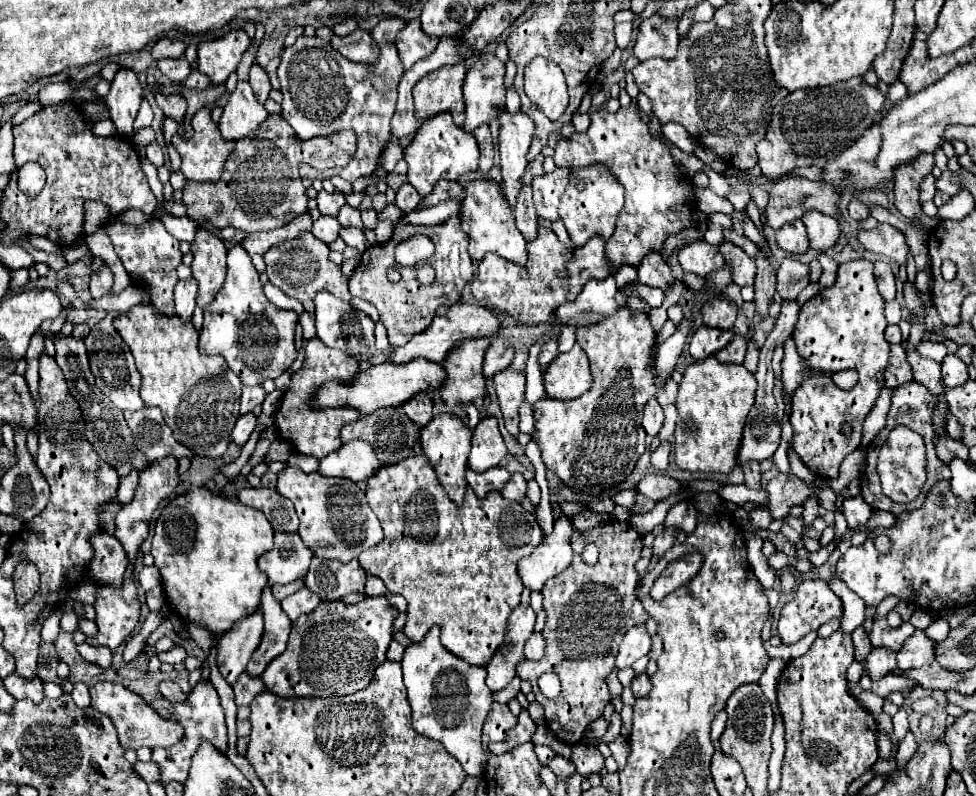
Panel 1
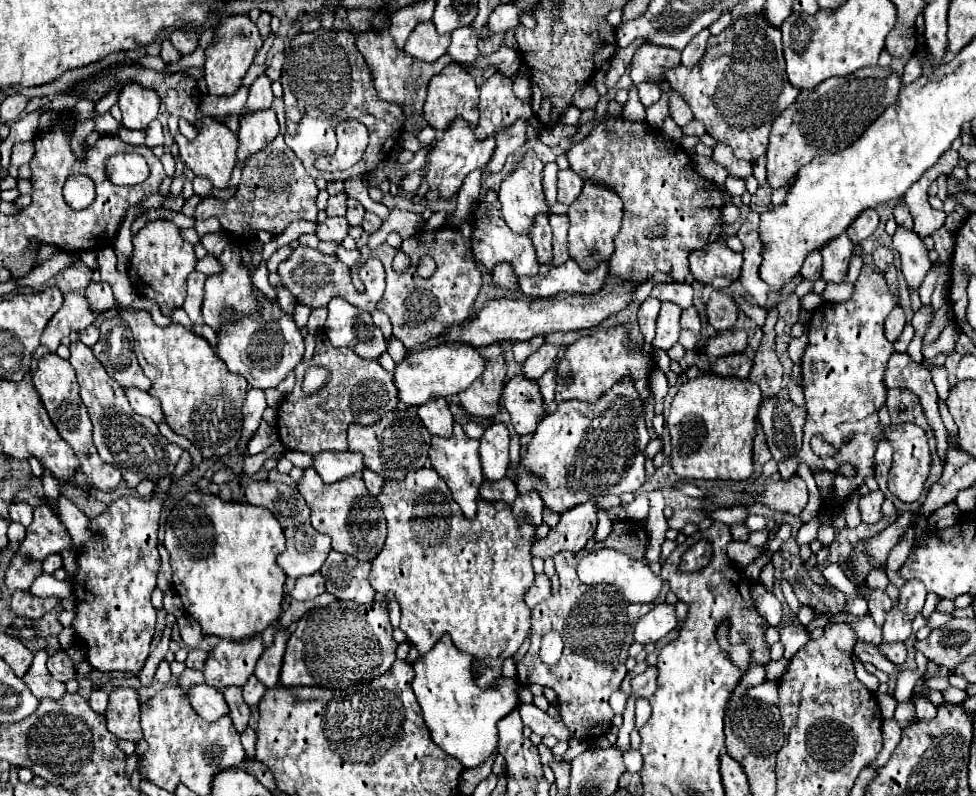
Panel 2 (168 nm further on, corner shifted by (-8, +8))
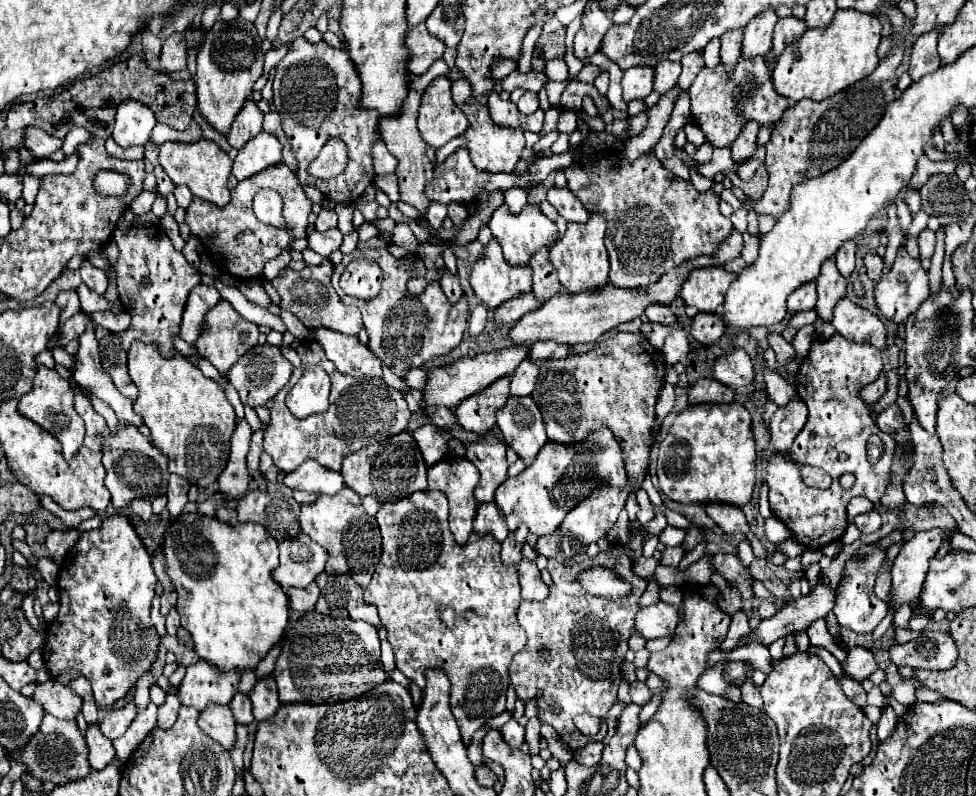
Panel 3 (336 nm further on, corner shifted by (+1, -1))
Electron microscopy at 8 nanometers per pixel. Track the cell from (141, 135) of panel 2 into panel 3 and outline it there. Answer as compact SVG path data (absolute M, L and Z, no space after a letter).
M73 128L73 130L69 130L69 134L63 138L63 152L65 152L65 156L71 156L75 150L77 150L77 146L81 146L81 144L87 144L89 140L93 140L93 136L85 130L85 128Z

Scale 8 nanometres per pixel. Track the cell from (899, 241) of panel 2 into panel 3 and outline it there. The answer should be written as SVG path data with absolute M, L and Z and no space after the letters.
M901 246L887 278L875 286L875 302L885 318L907 320L929 298L929 278L919 258L911 258Z

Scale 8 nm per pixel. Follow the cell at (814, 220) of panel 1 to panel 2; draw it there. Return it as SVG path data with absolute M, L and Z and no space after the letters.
M840 235L838 239L830 241L822 251L824 257L824 271L822 277L826 283L842 283L846 281L846 273L848 273L848 263L850 257L854 253L854 245L848 239L848 235Z

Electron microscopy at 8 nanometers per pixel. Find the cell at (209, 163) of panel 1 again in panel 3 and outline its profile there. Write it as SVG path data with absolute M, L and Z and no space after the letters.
M197 140L191 144L185 142L165 142L159 146L159 162L165 168L165 172L169 174L169 178L179 186L187 186L195 198L207 200L215 206L225 206L231 200L229 188L227 188L227 178L231 174L231 158L227 156L227 152L217 146L211 140Z

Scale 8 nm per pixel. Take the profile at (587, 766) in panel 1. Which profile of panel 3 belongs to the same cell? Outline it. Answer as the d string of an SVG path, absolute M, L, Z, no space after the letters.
M633 682L629 686L629 692L631 692L631 702L633 704L643 706L643 704L647 704L651 700L651 690L647 688L645 682Z

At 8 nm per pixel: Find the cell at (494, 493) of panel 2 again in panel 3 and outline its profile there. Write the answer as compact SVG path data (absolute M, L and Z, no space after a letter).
M493 502L479 504L477 516L475 516L475 532L479 532L479 534L491 532L499 542L503 542L507 538L509 530L505 524L505 516L503 516L503 512L499 512L497 504L493 504Z

